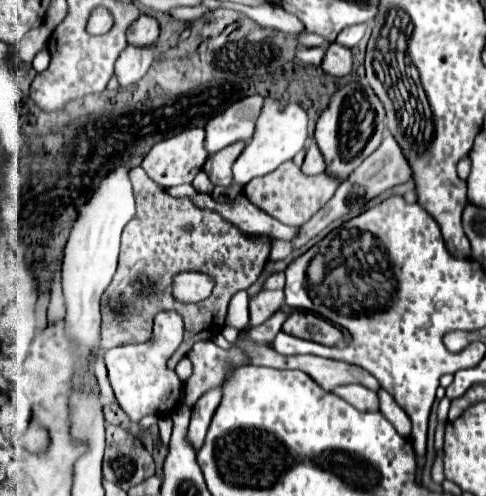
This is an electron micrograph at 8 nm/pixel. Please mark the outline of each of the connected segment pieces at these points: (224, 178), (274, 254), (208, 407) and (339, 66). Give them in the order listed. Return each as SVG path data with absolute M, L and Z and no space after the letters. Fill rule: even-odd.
M236 142L236 144L230 144L228 148L222 148L220 152L208 156L208 160L204 164L204 172L208 174L208 178L214 186L218 186L218 184L228 186L232 182L232 164L240 156L244 146L246 146L244 142Z
M271 243L271 251L269 254L269 261L276 262L286 258L293 248L289 248L289 243Z
M220 388L208 390L204 396L200 396L194 407L192 407L191 419L186 434L186 442L198 452L204 444L206 434L222 398Z
M332 42L326 50L322 68L330 76L338 76L338 78L348 76L352 72L352 52L350 52L350 48L344 48L344 46Z

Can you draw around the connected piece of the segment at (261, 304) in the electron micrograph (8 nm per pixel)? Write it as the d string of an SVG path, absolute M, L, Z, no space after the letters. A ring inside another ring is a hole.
M256 294L250 298L250 322L248 328L254 328L268 320L284 304L284 294Z

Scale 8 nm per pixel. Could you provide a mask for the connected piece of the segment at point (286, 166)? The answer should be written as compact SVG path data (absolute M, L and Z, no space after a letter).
M288 160L280 168L276 168L276 172L270 172L262 178L252 179L244 187L244 192L254 206L264 210L272 218L276 218L284 224L300 226L300 224L306 224L334 196L338 186L340 186L338 178L328 176L326 172L324 172L324 176L320 176L320 174L306 176L300 172L300 168L292 160Z

